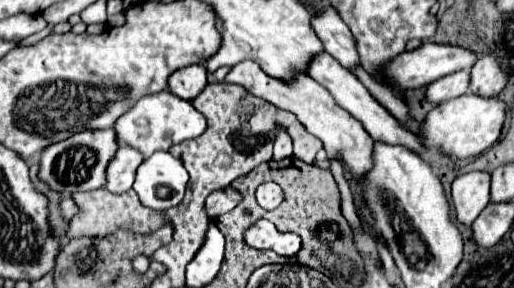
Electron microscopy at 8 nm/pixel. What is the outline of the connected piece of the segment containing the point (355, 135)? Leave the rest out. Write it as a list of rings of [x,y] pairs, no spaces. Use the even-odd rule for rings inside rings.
[[[240,61],[238,65],[234,65],[230,69],[230,73],[226,75],[226,81],[242,85],[242,87],[246,87],[246,91],[270,101],[278,109],[286,109],[286,111],[294,113],[300,119],[300,123],[306,127],[306,131],[316,135],[324,143],[328,157],[342,155],[344,163],[352,169],[354,179],[360,179],[372,167],[374,139],[364,131],[364,127],[346,109],[336,105],[332,95],[322,85],[318,85],[308,75],[302,77],[302,81],[294,81],[294,85],[282,85],[282,81],[274,81],[274,77],[266,77],[266,73],[262,73],[258,63]]]

